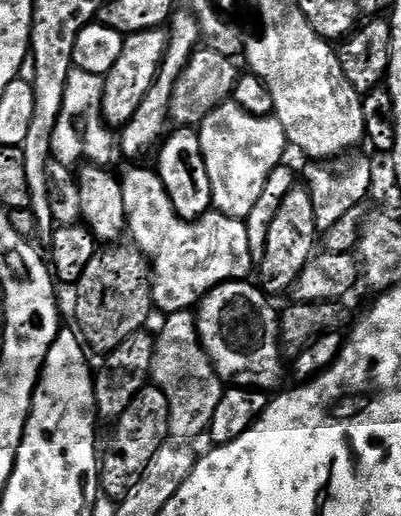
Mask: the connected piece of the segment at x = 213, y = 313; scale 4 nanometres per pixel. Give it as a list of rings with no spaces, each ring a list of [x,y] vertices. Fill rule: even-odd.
[[[244,280],[213,287],[199,303],[195,319],[199,339],[224,383],[264,392],[278,391],[284,385],[285,355],[279,341],[280,311],[274,310],[271,302],[272,299],[254,281]]]

